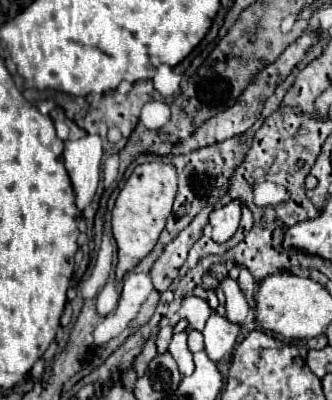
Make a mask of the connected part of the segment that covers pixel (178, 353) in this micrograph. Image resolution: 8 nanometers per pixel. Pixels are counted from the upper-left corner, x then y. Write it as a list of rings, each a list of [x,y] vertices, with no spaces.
[[[187,332],[173,334],[173,340],[169,344],[169,352],[171,352],[171,356],[175,358],[175,362],[179,366],[179,372],[183,376],[191,376],[195,366],[193,366],[193,352],[187,346]]]

